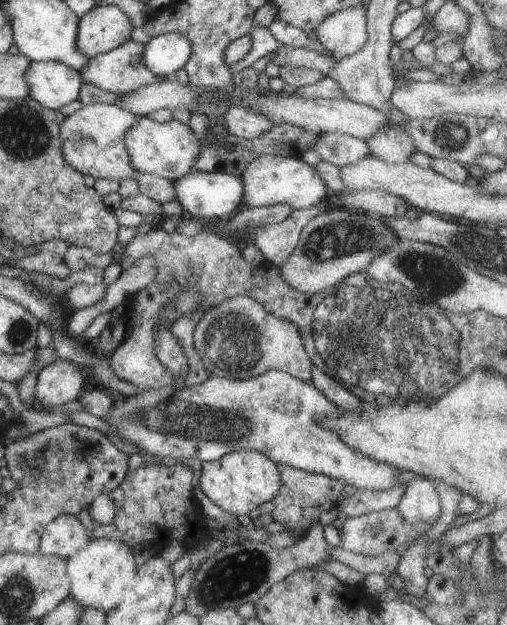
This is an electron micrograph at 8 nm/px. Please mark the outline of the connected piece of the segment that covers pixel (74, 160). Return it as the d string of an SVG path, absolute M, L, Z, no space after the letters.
M94 103L83 106L82 109L65 117L59 129L62 139L64 160L83 175L91 175L98 179L114 179L121 181L138 179L140 171L132 167L130 155L124 143L124 135L138 123L138 115L120 109L116 105Z

